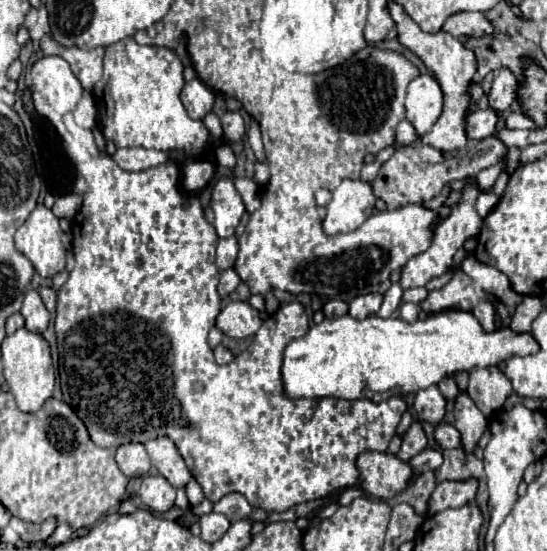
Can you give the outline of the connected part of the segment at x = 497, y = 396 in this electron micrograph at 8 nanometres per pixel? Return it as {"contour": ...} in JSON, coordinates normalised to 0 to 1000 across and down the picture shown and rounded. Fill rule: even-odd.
{"contour":[[[863,668],[859,672],[859,690],[856,690],[856,719],[867,726],[867,733],[881,744],[885,755],[899,755],[910,748],[925,722],[936,715],[932,690],[907,668]]]}

